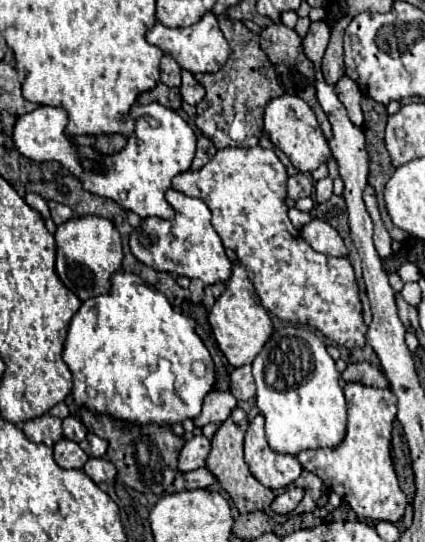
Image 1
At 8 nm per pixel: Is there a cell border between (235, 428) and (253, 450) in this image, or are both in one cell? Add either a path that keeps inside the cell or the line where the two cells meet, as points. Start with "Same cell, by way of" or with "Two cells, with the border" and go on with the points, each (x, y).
Two cells, with the border (249, 422), (244, 440), (246, 464), (260, 484), (275, 490)

